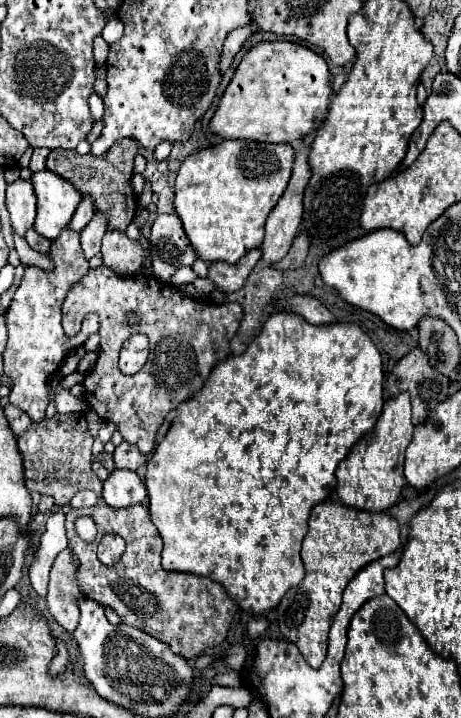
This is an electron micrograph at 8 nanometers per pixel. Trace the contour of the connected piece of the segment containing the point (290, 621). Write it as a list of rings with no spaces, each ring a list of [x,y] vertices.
[[[326,499],[312,509],[308,519],[308,533],[302,541],[302,563],[306,577],[300,581],[302,595],[286,595],[278,605],[278,625],[282,635],[298,645],[304,661],[318,669],[328,651],[328,633],[336,617],[342,591],[350,579],[368,563],[394,553],[400,547],[398,521],[386,513],[370,513],[370,523],[358,519],[358,511],[344,507],[336,499]]]

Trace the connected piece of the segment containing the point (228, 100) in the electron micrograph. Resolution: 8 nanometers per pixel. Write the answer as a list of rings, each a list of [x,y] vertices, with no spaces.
[[[262,41],[242,57],[208,129],[222,139],[292,143],[324,123],[330,95],[330,71],[318,53],[290,41]]]

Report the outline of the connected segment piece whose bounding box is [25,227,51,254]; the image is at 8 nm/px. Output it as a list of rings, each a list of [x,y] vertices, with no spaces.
[[[33,227],[26,232],[25,239],[32,249],[44,254],[48,253],[51,241],[39,235]]]

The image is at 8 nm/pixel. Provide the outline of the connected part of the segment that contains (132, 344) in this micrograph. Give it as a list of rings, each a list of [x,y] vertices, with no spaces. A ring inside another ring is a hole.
[[[132,335],[128,341],[124,341],[120,349],[120,371],[124,375],[134,375],[144,367],[148,359],[148,337],[146,335]]]

